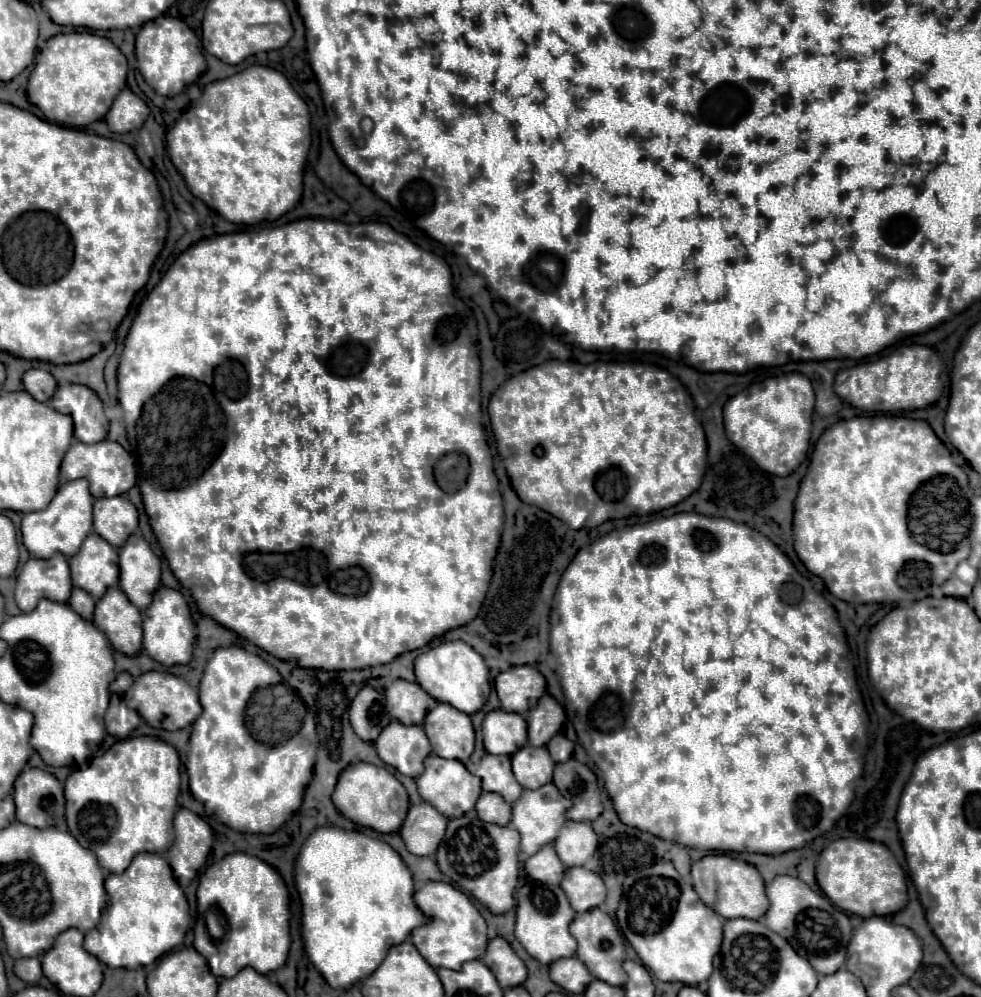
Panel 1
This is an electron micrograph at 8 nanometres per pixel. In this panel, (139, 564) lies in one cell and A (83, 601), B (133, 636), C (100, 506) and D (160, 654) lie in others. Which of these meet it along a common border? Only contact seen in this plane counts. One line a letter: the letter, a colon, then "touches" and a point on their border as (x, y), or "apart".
A: apart
B: touches (128, 599)
C: touches (127, 539)
D: touches (152, 598)

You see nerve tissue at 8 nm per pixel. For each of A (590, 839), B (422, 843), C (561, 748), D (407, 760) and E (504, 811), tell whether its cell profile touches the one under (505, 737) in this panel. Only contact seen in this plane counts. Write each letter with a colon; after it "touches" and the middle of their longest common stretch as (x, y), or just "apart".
A: apart
B: apart
C: apart
D: apart
E: apart

